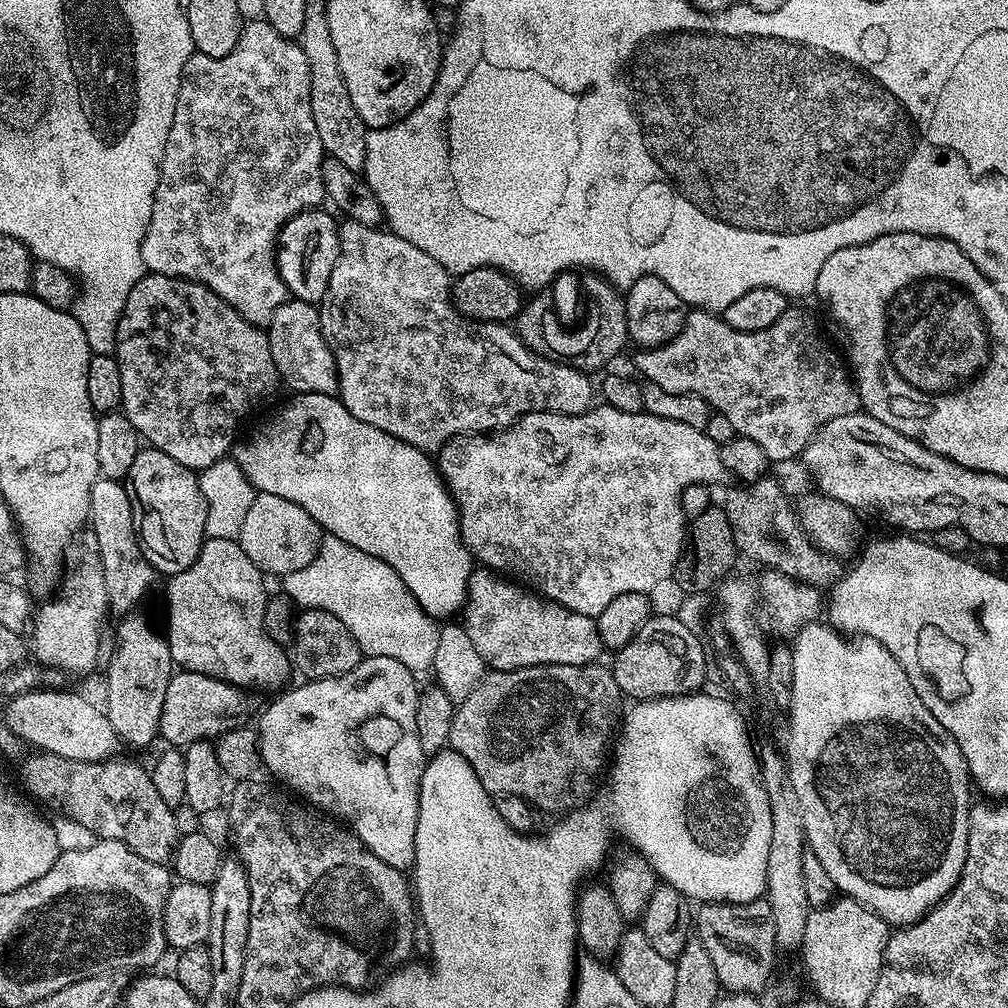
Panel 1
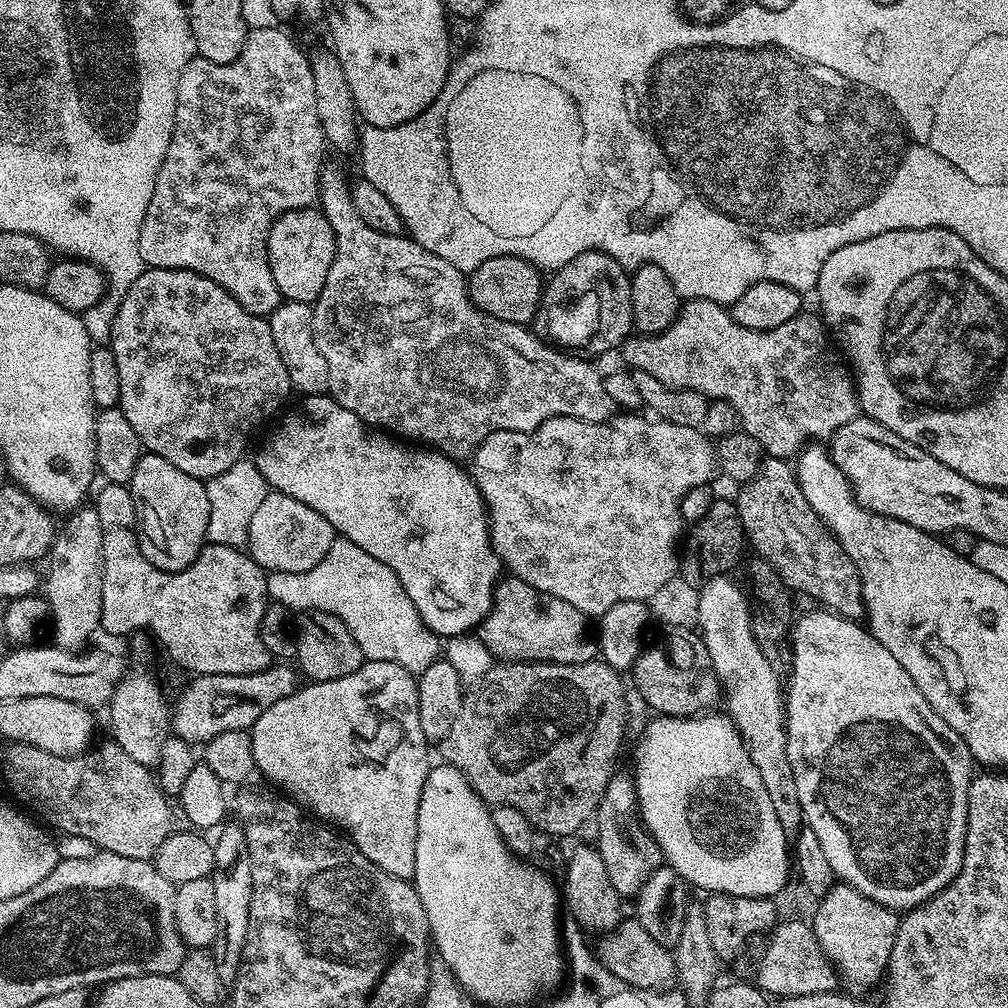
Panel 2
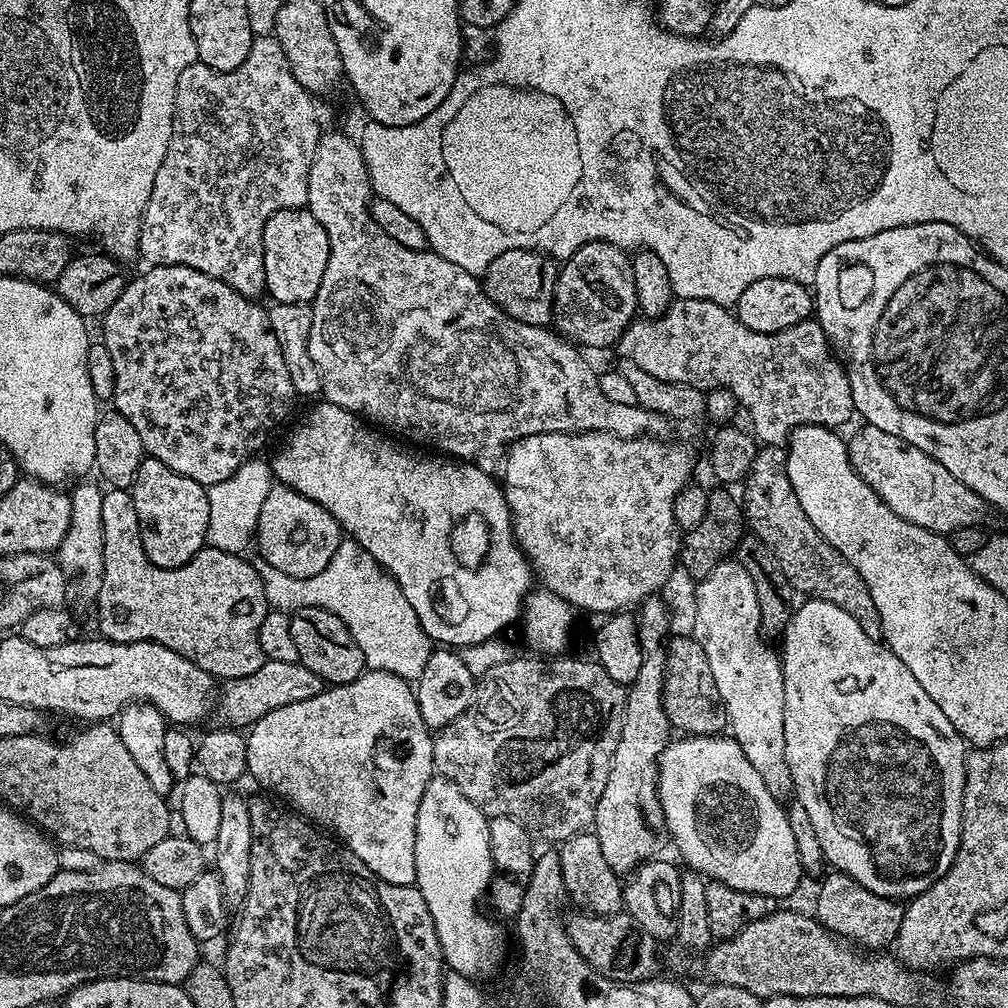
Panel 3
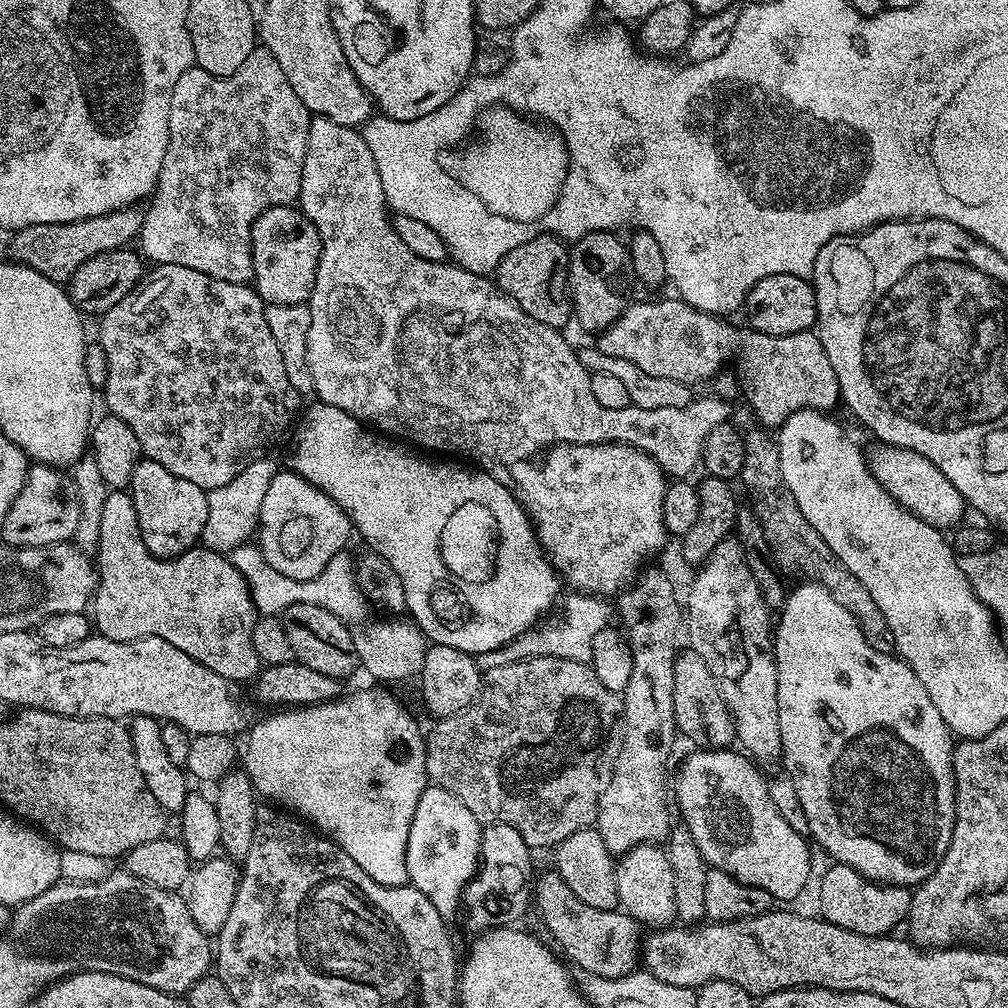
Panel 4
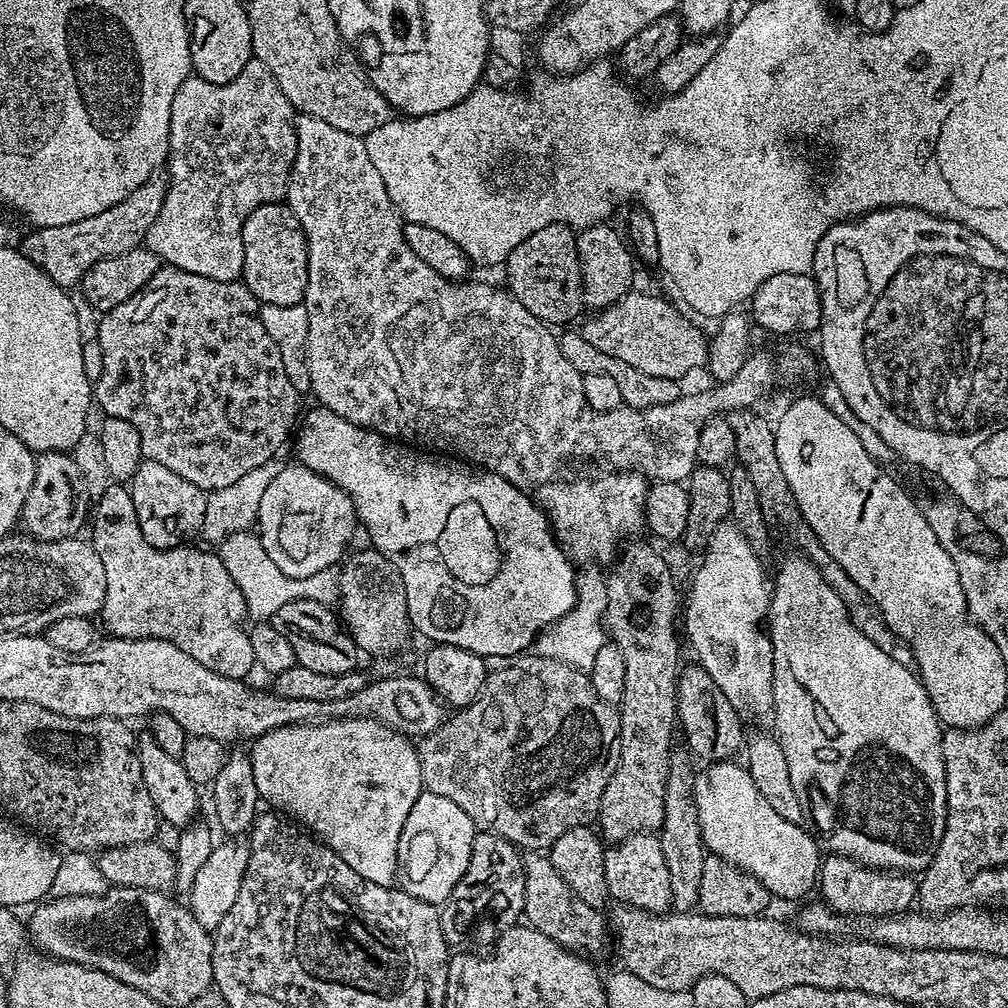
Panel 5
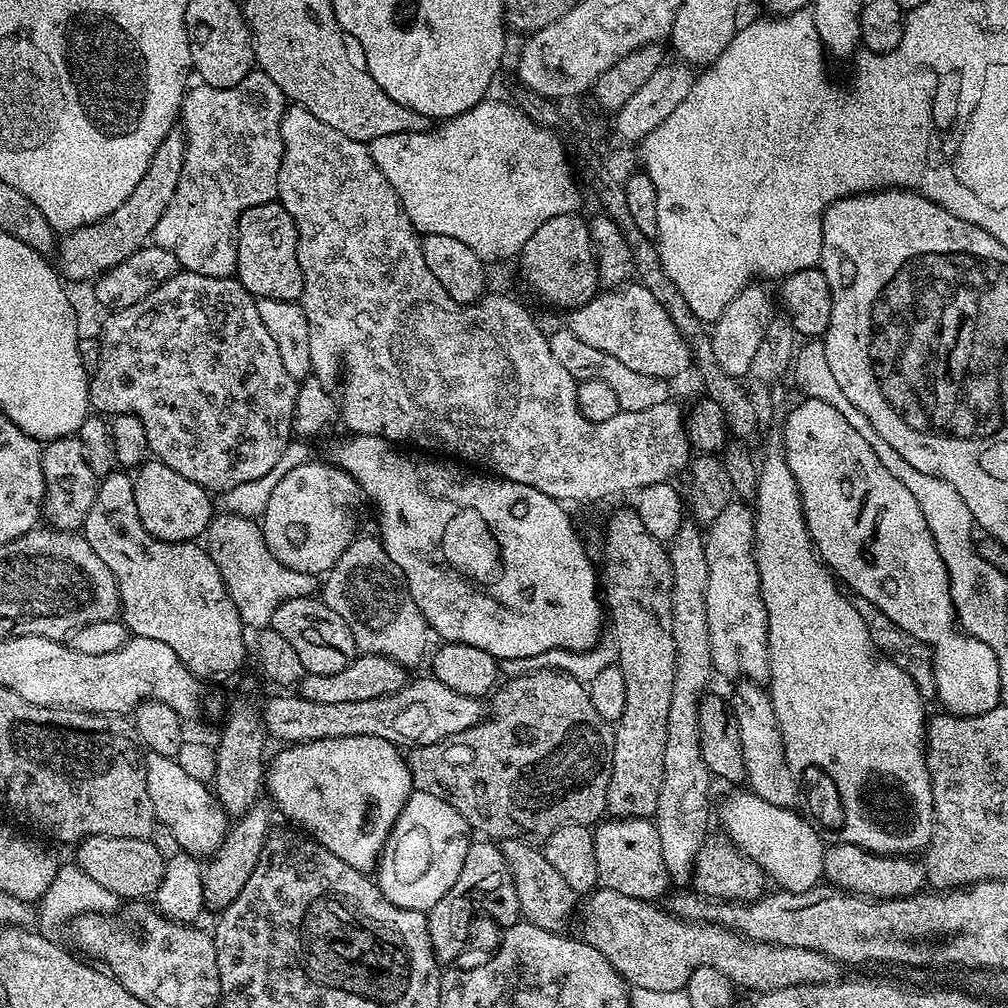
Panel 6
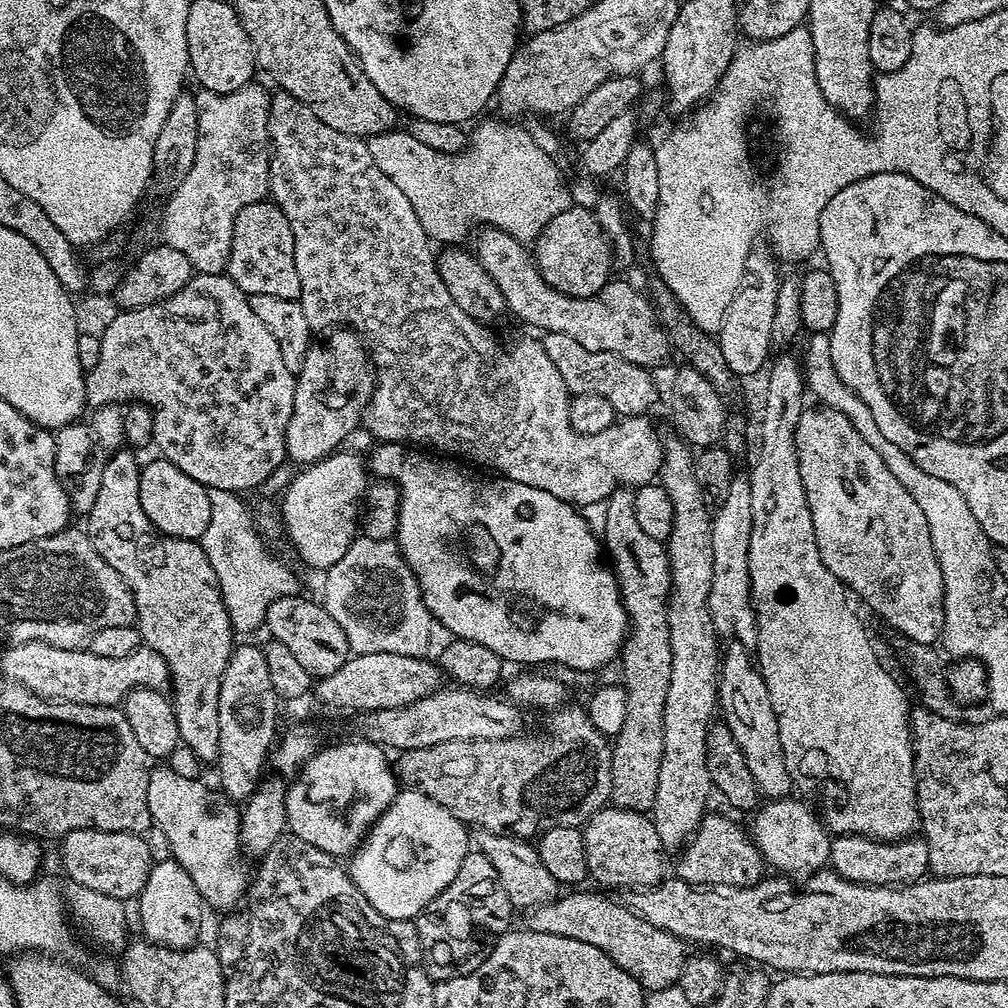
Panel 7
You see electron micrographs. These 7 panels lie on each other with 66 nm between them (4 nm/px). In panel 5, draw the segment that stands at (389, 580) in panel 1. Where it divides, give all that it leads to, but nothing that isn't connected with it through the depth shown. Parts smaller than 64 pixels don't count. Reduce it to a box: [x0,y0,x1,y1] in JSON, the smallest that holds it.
[218,531,340,622]

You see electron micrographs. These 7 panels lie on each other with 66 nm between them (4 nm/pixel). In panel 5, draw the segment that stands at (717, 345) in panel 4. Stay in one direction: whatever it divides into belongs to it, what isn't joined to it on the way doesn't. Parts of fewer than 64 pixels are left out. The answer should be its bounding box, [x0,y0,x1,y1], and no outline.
[582,290,708,381]

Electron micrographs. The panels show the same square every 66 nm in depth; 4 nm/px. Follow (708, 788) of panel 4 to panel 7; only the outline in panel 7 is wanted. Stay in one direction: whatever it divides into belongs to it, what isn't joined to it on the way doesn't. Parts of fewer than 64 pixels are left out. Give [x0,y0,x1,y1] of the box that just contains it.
[750,799,832,878]

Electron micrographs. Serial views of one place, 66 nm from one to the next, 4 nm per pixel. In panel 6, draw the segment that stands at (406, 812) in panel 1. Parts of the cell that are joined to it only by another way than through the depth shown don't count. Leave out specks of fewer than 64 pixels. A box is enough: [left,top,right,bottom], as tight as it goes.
[266,736,414,873]

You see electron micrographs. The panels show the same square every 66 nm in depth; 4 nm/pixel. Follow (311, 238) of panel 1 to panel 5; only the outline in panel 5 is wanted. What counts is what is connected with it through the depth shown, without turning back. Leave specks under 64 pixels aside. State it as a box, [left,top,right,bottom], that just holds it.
[242,203,308,306]

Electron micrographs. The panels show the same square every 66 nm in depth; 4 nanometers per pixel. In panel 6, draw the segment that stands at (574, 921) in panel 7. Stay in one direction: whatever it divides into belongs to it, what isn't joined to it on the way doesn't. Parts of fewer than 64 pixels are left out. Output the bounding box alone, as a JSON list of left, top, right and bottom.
[582,886,841,994]

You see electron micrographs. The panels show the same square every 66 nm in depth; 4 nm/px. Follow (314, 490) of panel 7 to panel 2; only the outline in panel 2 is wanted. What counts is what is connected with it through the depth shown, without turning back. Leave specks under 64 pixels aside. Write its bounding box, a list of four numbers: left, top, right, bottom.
[246,490,338,573]

